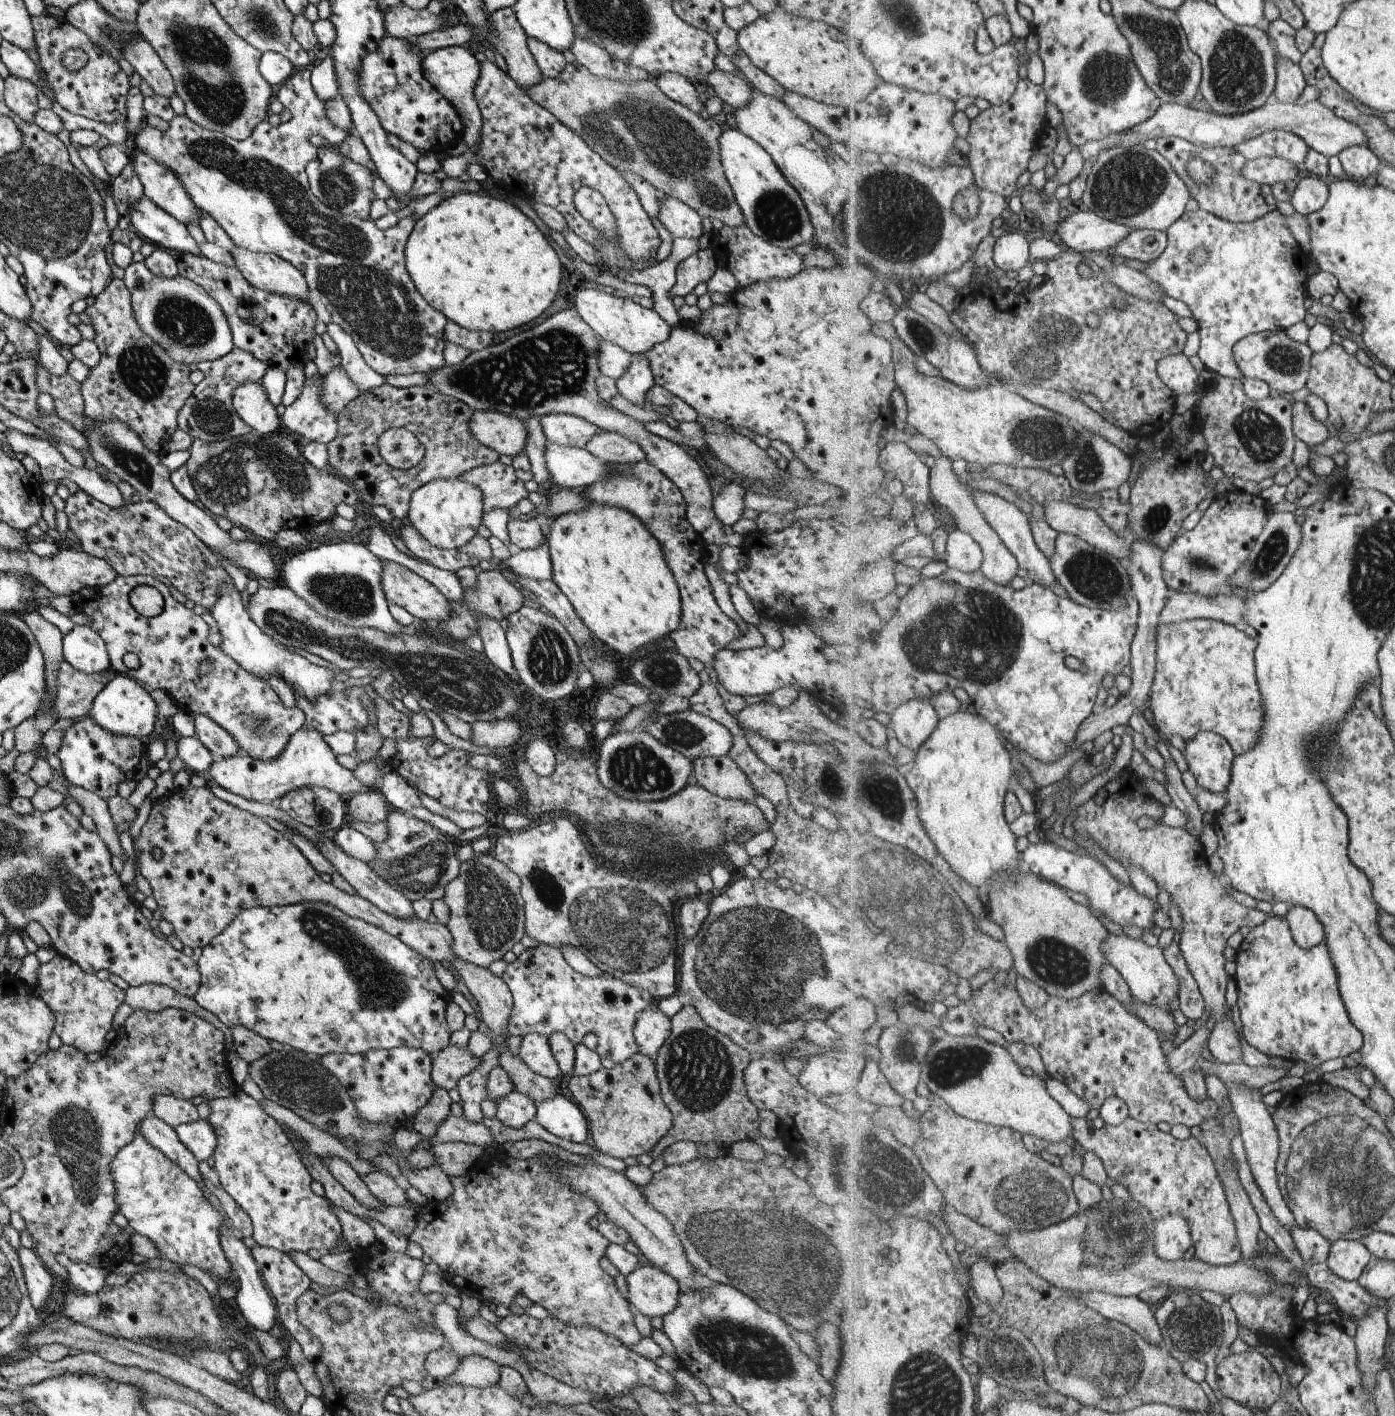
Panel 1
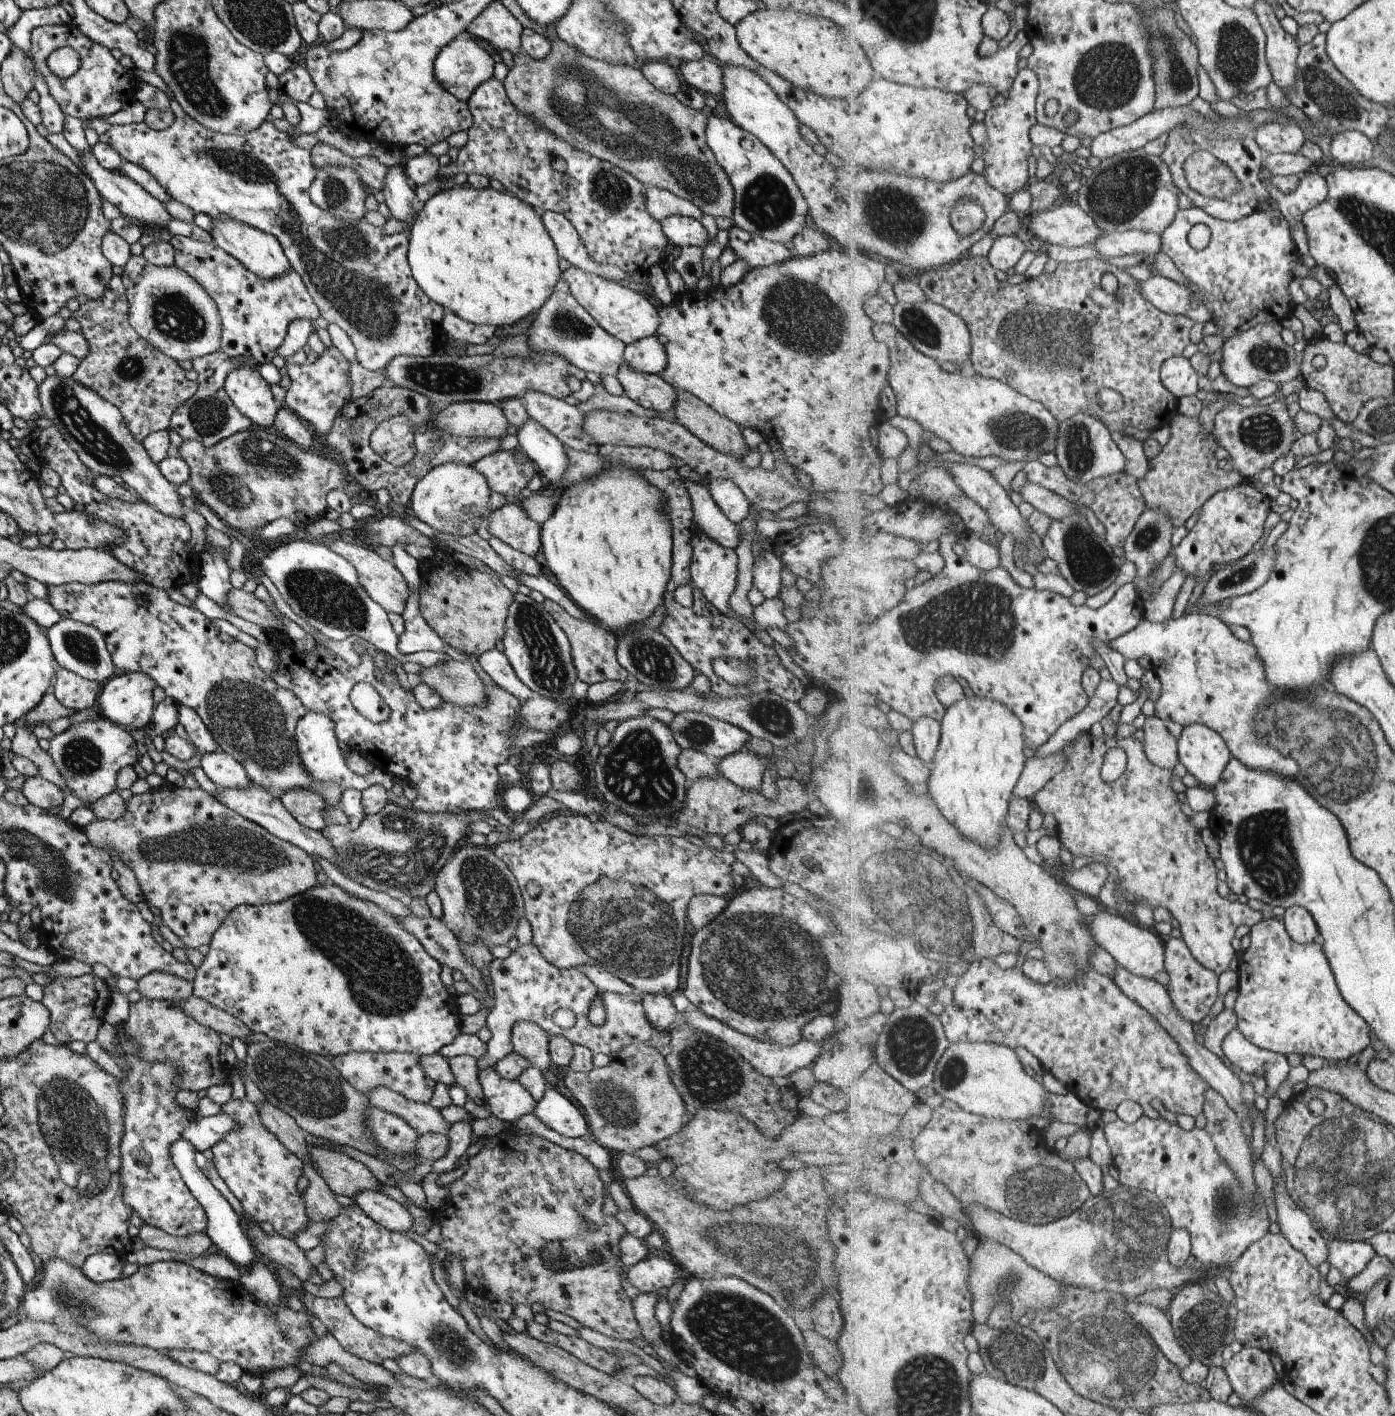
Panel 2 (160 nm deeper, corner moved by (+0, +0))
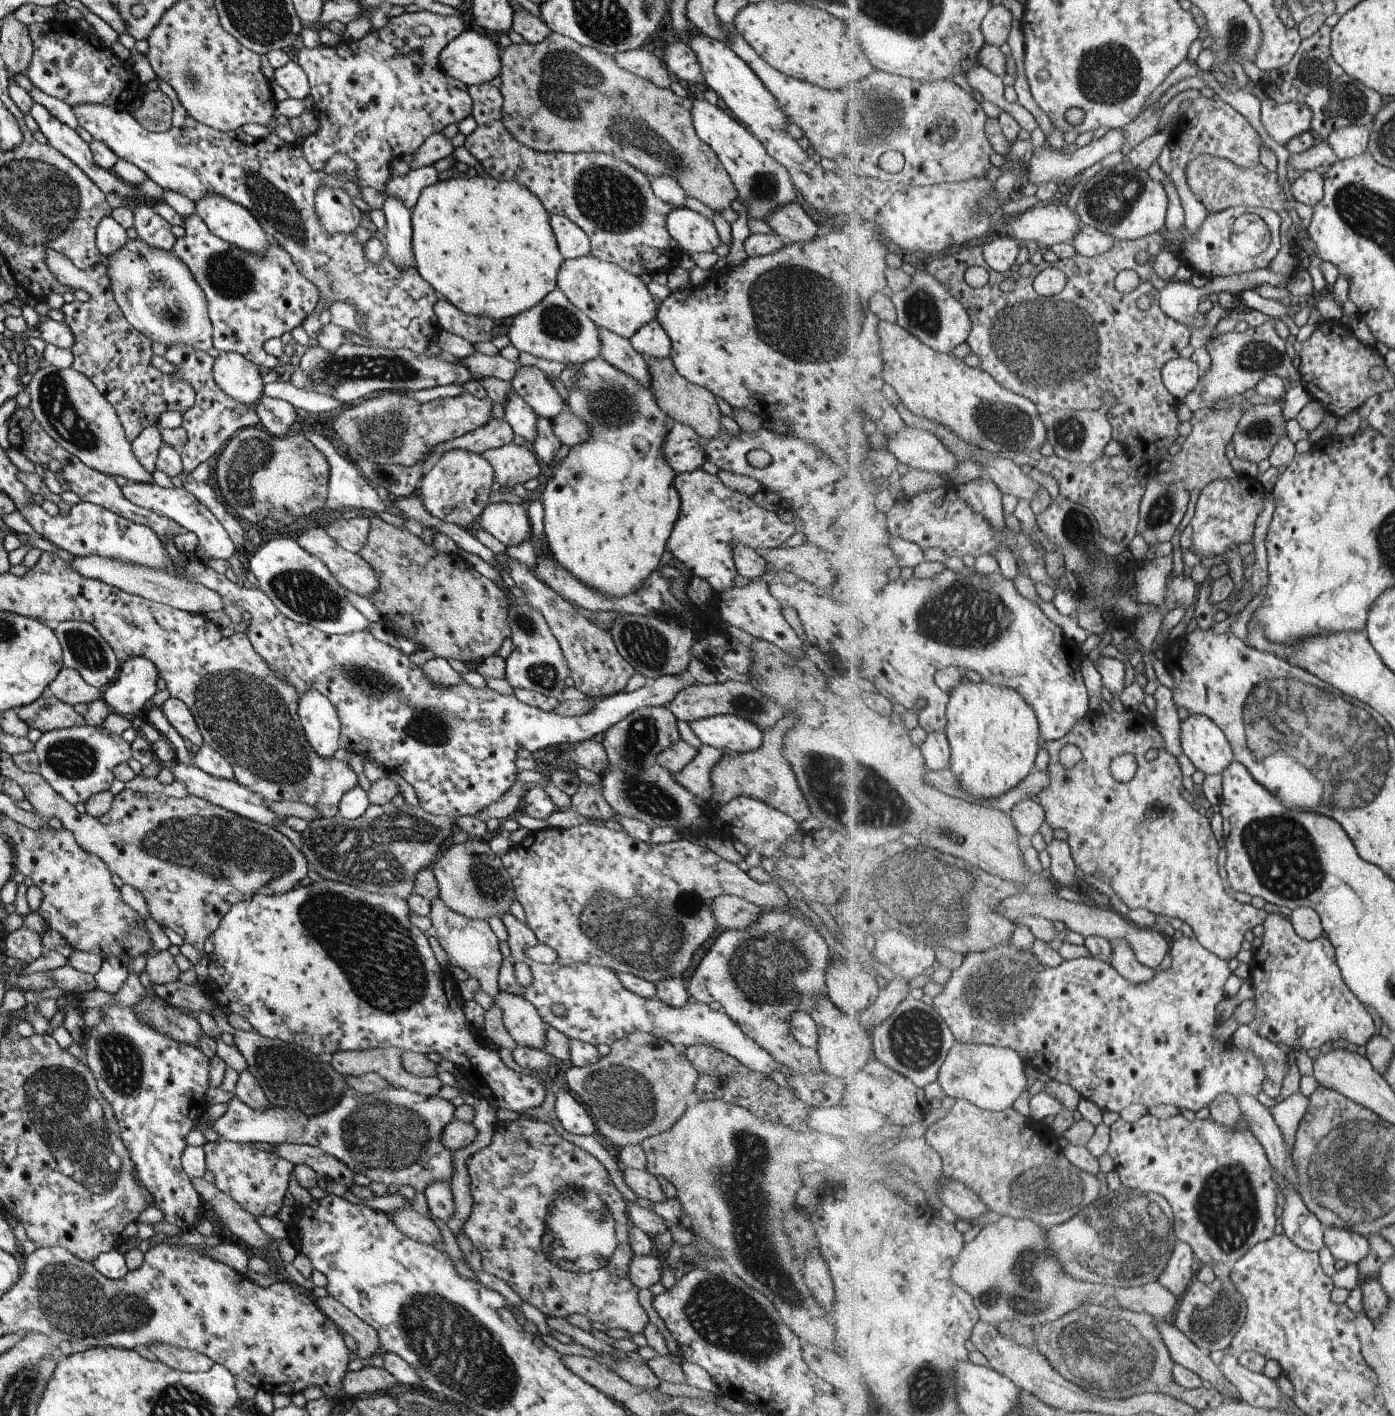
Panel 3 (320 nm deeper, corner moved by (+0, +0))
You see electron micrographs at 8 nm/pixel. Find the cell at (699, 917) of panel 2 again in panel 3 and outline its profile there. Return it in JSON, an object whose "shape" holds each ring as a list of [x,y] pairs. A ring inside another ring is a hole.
{"shape":[[[727,894],[715,896],[709,910],[717,926],[725,929],[745,929],[761,915],[760,909],[747,898]]]}

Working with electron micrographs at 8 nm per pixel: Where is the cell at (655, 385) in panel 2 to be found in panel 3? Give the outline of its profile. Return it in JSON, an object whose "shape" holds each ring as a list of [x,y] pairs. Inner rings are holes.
{"shape":[[[597,327],[599,332],[599,344],[601,344],[601,357],[617,368],[623,374],[629,374],[635,382],[639,382],[643,388],[650,390],[651,380],[649,380],[649,370],[642,356],[639,356],[628,340],[619,338],[617,334]]]}

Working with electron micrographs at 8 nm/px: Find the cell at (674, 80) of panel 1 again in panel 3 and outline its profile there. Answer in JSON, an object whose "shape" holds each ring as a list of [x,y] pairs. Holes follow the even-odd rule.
{"shape":[[[637,48],[627,52],[617,52],[612,58],[619,68],[649,80],[657,88],[669,89],[670,83],[674,81],[662,60],[655,58],[650,51],[648,52],[648,49]]]}

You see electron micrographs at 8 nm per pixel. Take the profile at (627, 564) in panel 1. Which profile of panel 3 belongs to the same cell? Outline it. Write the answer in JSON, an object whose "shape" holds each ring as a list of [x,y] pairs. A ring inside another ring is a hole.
{"shape":[[[597,356],[597,358],[593,358],[593,360],[589,360],[589,362],[581,364],[581,366],[575,366],[572,370],[575,370],[577,375],[574,378],[564,380],[568,389],[564,405],[571,415],[579,418],[579,421],[582,421],[585,425],[589,425],[588,438],[567,450],[565,457],[552,470],[553,476],[550,476],[550,479],[545,482],[546,484],[542,488],[542,493],[540,494],[540,502],[543,506],[542,537],[547,541],[549,556],[556,561],[556,564],[568,570],[568,573],[573,574],[587,587],[593,587],[594,590],[599,590],[605,595],[627,595],[635,591],[642,581],[653,570],[657,569],[664,548],[666,548],[666,541],[679,515],[680,499],[673,483],[676,474],[666,464],[666,459],[662,455],[662,445],[671,423],[668,417],[657,407],[655,398],[653,398],[650,390],[643,388],[639,382],[635,382],[629,374],[623,374],[617,368],[613,368],[611,364],[607,364],[602,357]]]}

